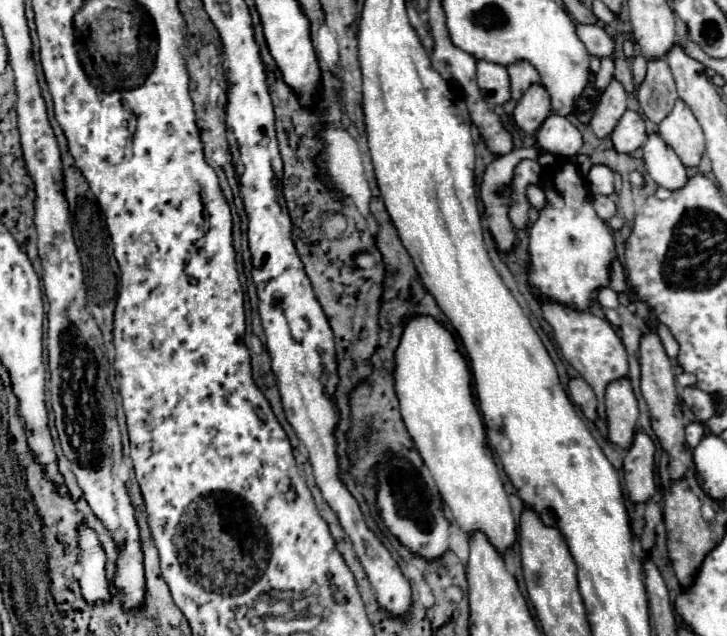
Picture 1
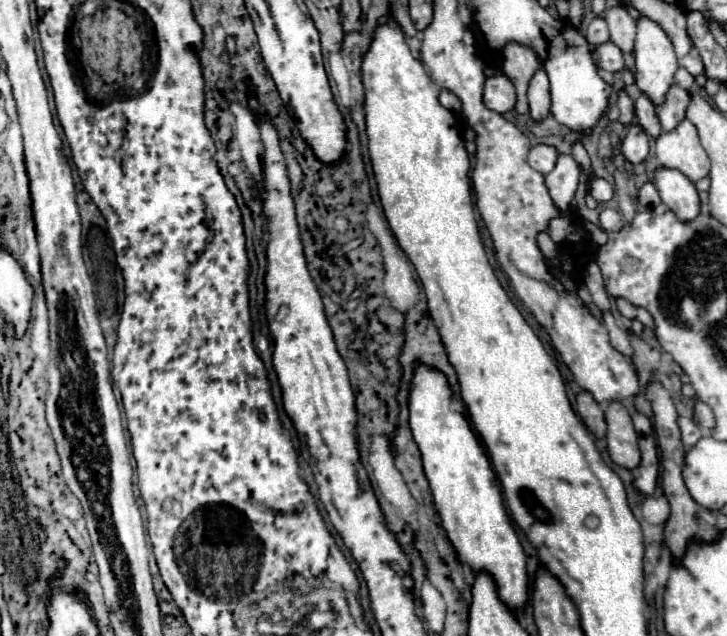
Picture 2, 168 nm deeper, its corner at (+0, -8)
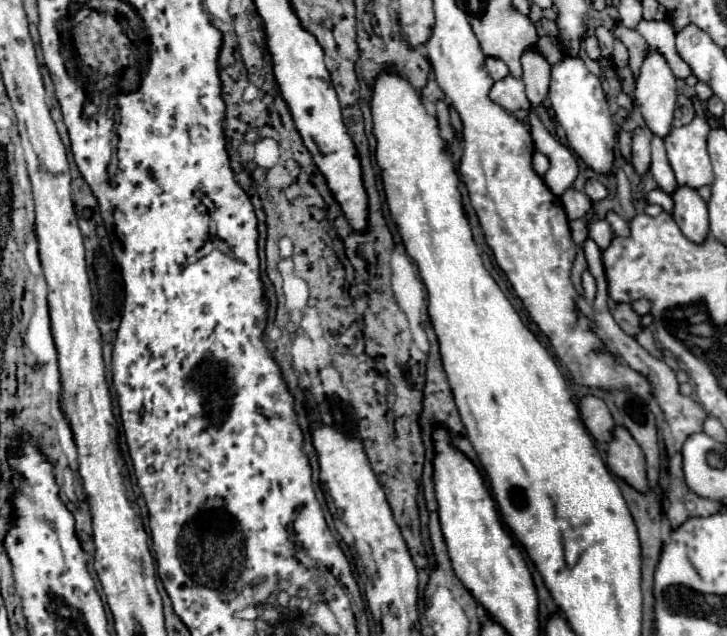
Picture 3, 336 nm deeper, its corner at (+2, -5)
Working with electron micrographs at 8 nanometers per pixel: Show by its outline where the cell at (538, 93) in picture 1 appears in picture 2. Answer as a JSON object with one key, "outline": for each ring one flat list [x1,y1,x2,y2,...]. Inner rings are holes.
{"outline":[[538,68,530,80,528,102,530,102,530,116,534,120,544,120,550,114,550,84,542,68]]}

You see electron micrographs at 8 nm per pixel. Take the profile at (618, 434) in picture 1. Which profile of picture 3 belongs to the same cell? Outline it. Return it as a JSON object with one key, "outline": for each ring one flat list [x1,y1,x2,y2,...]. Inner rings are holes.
{"outline":[[616,425,612,441,608,443,606,463,614,475,628,481,638,491,648,491,646,485,646,461,634,437,626,431,626,427]]}

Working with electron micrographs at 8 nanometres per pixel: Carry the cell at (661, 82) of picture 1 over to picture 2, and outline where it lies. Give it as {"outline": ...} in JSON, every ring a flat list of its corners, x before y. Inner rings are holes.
{"outline":[[676,84,670,88,668,96,666,96,666,102,662,106,656,108,656,114,660,118,660,124,662,124,662,130,664,132,670,132,674,130,684,118,686,118,686,108,690,104,690,96,686,90,678,88]]}

